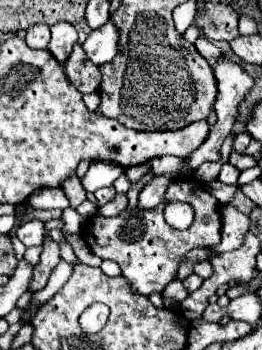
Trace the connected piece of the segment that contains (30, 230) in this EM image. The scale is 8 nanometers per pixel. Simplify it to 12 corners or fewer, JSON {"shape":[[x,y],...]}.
{"shape":[[27,221],[17,229],[25,247],[43,245],[45,227],[41,221]]}

